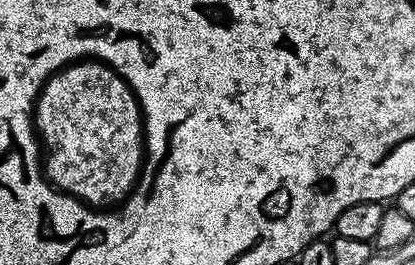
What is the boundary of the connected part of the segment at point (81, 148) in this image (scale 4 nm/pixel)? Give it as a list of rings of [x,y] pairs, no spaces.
[[[83,60],[57,70],[42,85],[32,117],[44,151],[44,173],[50,185],[95,208],[114,208],[129,198],[142,172],[144,123],[134,89],[114,69],[105,62]]]

